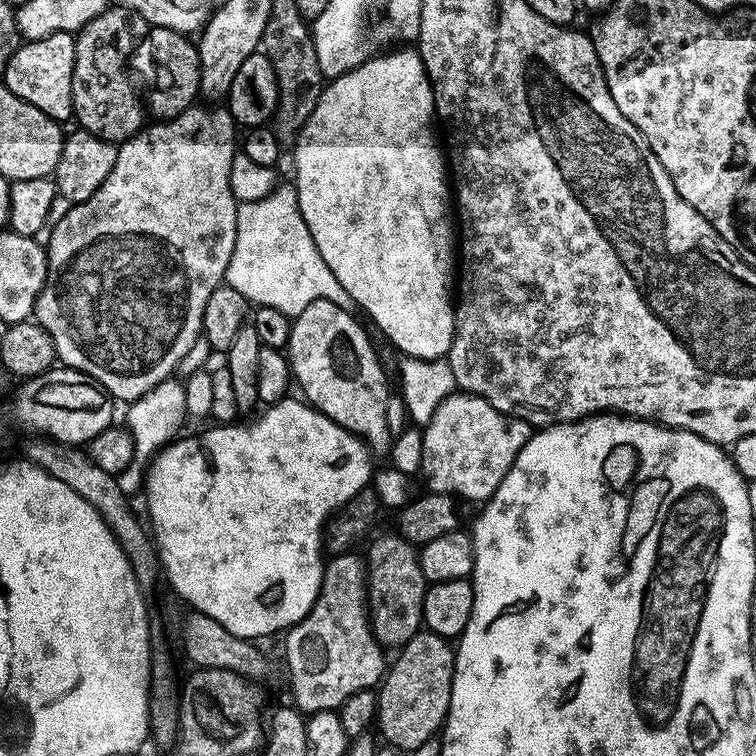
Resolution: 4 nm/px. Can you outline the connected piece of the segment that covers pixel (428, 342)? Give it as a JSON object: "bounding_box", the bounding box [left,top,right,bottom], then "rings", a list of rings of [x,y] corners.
{"bounding_box":[294,51,458,360],"rings":[[[419,51],[396,52],[393,56],[381,55],[379,58],[367,60],[359,68],[353,68],[344,76],[337,76],[332,84],[323,89],[318,106],[310,114],[308,125],[300,131],[299,139],[294,145],[296,151],[296,180],[294,187],[302,218],[318,246],[318,254],[330,266],[334,278],[342,282],[342,290],[350,294],[353,305],[362,311],[380,327],[380,332],[405,357],[414,360],[438,360],[447,357],[452,337],[456,335],[456,310],[454,292],[448,289],[448,283],[454,280],[454,261],[458,252],[454,247],[454,216],[450,211],[450,180],[446,175],[446,156],[436,145],[432,137],[432,120],[434,124],[434,105],[432,103],[432,83],[424,72],[424,64],[420,60]]]}

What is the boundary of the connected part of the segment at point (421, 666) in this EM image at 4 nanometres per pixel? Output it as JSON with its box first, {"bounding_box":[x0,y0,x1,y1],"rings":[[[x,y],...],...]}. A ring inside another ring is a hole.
{"bounding_box":[378,630,456,754],"rings":[[[421,630],[395,656],[396,661],[391,661],[378,688],[378,728],[380,724],[385,745],[401,753],[416,754],[443,729],[448,719],[456,653],[445,637]]]}

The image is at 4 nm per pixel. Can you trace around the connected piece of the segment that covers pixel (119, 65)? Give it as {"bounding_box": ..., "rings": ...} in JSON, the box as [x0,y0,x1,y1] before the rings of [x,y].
{"bounding_box":[72,6,141,142],"rings":[[[114,6],[114,14],[108,20],[100,20],[94,17],[88,23],[92,27],[90,36],[88,36],[88,31],[84,27],[74,36],[76,53],[72,66],[72,115],[75,123],[80,123],[77,125],[83,131],[113,142],[130,140],[141,131],[140,108],[136,105],[135,98],[132,97],[131,86],[124,81],[124,56],[120,53],[120,35],[128,28],[128,20],[125,14],[123,7]]]}

